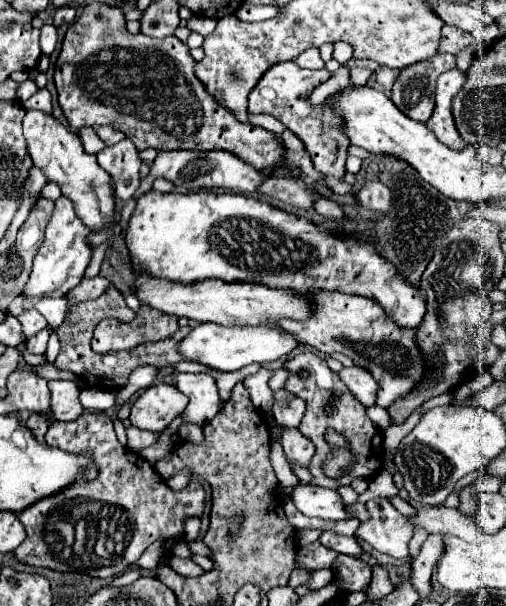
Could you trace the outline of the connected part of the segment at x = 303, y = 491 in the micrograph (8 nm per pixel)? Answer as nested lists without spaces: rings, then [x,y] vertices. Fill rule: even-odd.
[[[297,485],[291,493],[291,501],[307,517],[319,517],[323,521],[345,521],[353,519],[335,489],[323,489],[315,485]]]

